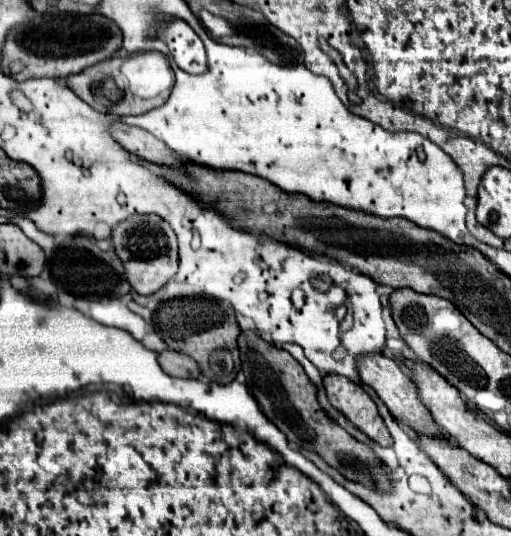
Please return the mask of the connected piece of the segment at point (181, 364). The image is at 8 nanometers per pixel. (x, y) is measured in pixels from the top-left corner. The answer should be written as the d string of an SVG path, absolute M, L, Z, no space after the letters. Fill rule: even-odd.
M164 349L162 353L158 353L158 363L162 371L166 371L172 377L192 377L194 379L200 375L198 365L190 357L178 351L172 351L172 349Z

